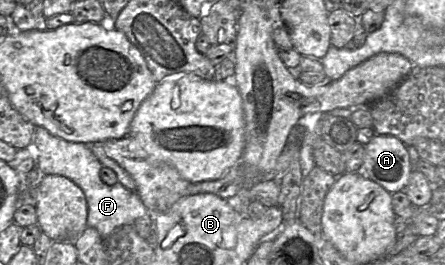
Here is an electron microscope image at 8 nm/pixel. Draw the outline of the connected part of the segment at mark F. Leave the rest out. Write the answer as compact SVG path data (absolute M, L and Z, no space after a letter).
M36 126L32 149L41 175L65 176L83 191L87 202L87 226L95 228L102 239L123 225L133 224L138 218L150 216L136 192L128 190L119 182L110 186L101 180L102 164L93 155L90 145L66 141L53 136L45 128Z

